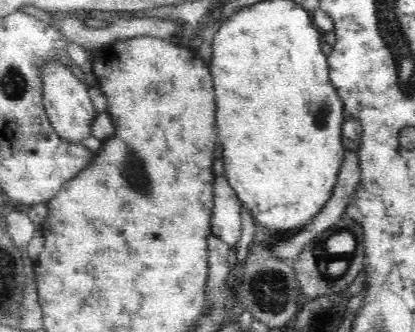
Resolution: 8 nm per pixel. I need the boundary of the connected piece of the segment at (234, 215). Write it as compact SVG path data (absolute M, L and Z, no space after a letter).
M217 175L214 181L214 208L211 219L212 233L236 251L241 238L241 206L228 179Z

